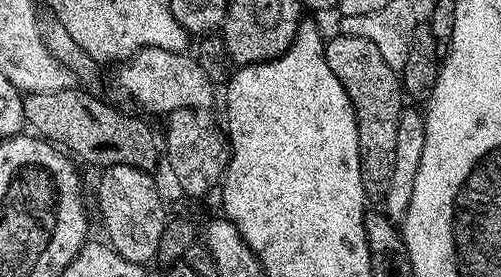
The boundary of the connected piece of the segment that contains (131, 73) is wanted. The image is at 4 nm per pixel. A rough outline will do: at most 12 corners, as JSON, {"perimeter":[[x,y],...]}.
{"perimeter":[[143,47],[119,90],[169,114],[214,104],[215,85],[186,52]]}

